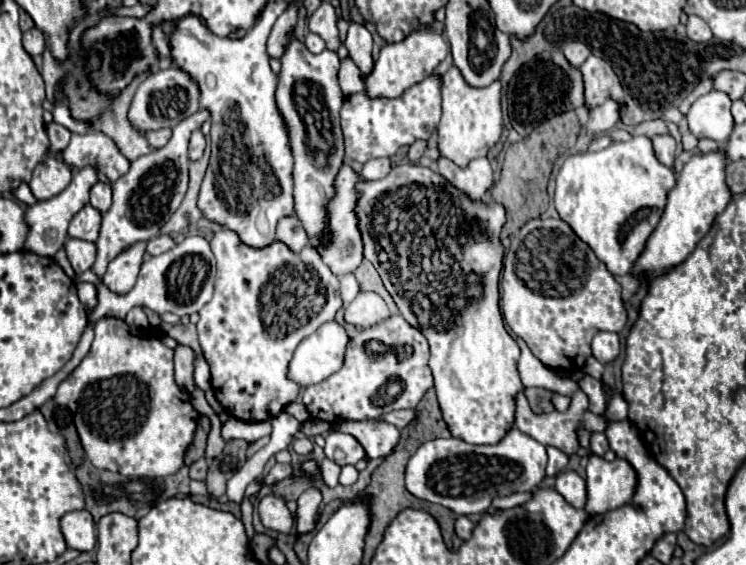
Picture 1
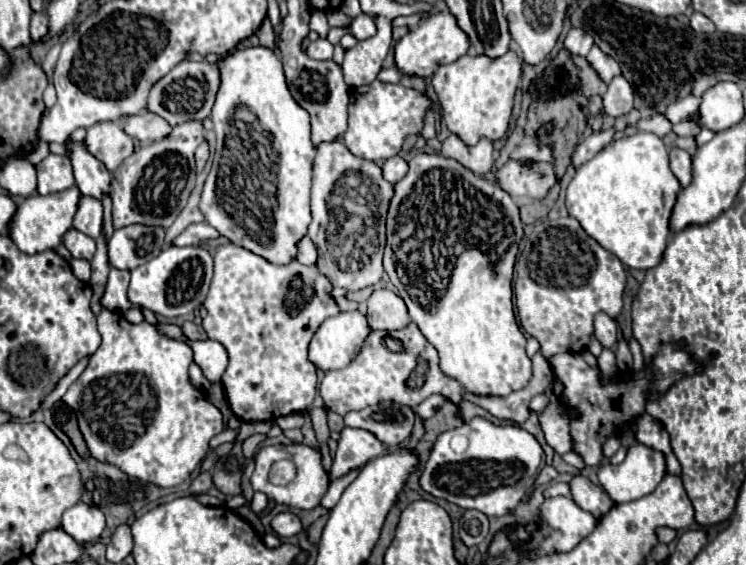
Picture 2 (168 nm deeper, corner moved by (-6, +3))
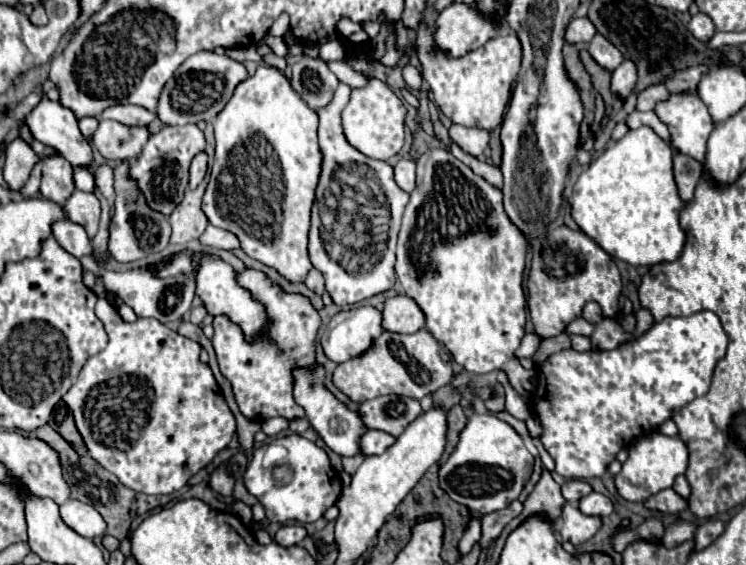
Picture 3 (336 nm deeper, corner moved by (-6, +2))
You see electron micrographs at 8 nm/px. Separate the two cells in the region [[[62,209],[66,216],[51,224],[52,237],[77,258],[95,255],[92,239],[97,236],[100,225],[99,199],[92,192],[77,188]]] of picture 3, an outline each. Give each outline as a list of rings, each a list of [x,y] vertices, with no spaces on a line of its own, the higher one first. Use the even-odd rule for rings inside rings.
[[[77,188],[64,202],[62,209],[70,221],[85,229],[89,240],[97,236],[102,209],[95,194]]]
[[[67,216],[51,224],[52,237],[65,249],[77,258],[95,255],[92,240],[85,229],[78,223],[73,223]]]

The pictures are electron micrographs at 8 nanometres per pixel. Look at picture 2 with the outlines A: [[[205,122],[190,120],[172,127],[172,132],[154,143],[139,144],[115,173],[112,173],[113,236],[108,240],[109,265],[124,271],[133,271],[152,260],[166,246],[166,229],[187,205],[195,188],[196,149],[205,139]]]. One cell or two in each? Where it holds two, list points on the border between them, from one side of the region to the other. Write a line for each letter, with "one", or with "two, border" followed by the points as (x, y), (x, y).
A: two, border (165, 229), (158, 226), (132, 223), (114, 230)

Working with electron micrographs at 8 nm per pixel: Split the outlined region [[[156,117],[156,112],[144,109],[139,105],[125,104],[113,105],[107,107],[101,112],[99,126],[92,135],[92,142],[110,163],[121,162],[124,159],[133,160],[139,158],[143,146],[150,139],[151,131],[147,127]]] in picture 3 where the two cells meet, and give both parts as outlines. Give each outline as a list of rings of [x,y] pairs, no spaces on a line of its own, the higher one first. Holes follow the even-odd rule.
[[[125,104],[107,107],[101,112],[100,119],[119,121],[130,126],[148,126],[156,117],[156,112],[139,105]]]
[[[100,119],[92,135],[92,142],[110,163],[121,162],[124,159],[139,158],[150,135],[147,126],[130,126],[119,121]]]

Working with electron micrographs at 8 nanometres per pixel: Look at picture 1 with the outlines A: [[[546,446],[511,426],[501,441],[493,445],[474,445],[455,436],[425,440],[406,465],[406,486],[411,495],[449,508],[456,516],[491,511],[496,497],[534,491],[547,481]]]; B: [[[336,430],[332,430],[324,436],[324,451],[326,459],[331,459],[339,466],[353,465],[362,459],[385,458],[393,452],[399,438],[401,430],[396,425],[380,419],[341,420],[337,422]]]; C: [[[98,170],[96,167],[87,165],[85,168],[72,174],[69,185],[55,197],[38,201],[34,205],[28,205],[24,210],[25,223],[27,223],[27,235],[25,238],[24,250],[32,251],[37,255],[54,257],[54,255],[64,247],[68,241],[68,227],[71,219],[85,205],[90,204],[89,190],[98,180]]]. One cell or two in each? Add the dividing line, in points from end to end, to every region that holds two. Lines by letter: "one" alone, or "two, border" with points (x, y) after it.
A: one
B: two, border (336, 430), (350, 434), (363, 447), (367, 458)
C: one

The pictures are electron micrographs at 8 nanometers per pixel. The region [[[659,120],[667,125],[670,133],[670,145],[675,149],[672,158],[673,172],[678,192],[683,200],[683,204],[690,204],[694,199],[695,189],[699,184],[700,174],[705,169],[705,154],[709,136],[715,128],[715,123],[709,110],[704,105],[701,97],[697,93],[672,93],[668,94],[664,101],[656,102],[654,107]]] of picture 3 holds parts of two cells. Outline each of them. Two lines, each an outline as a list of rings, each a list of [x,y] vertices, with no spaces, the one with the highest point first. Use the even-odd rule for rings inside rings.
[[[670,92],[664,101],[656,102],[654,110],[659,116],[659,120],[667,125],[671,136],[670,145],[675,152],[688,155],[688,157],[693,157],[693,159],[704,163],[707,142],[715,128],[715,123],[701,97],[697,93]]]
[[[675,152],[672,158],[673,172],[678,192],[683,204],[690,204],[694,199],[695,189],[699,184],[700,174],[705,169],[702,162]]]

